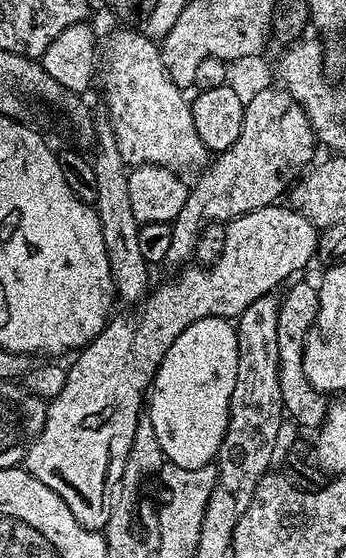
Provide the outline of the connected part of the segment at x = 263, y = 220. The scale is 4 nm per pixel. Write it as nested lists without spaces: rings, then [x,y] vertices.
[[[273,203],[258,211],[250,211],[227,222],[225,247],[221,257],[207,267],[188,267],[173,281],[161,289],[153,288],[139,306],[140,318],[136,322],[116,321],[104,326],[99,337],[85,345],[80,357],[67,366],[65,386],[58,395],[47,402],[48,414],[42,431],[31,442],[26,454],[26,468],[49,489],[54,497],[60,497],[63,505],[70,507],[74,519],[84,529],[103,530],[110,519],[110,511],[120,493],[120,481],[124,477],[126,459],[134,443],[134,433],[146,409],[146,394],[156,380],[156,372],[166,354],[172,352],[172,344],[198,319],[203,317],[239,318],[259,297],[267,297],[275,285],[280,285],[291,273],[304,269],[308,260],[318,253],[318,230],[296,209],[284,203]]]

